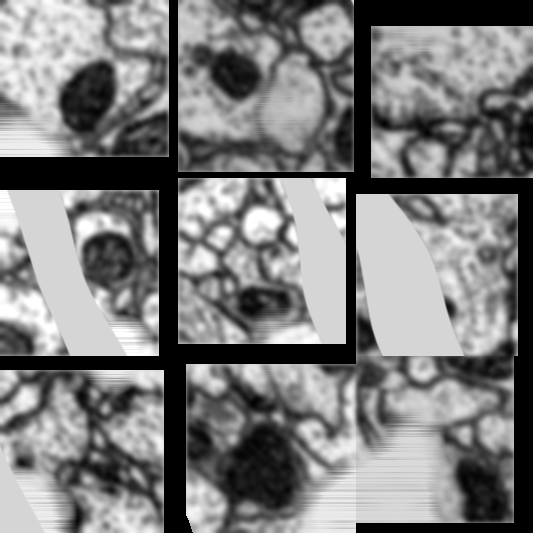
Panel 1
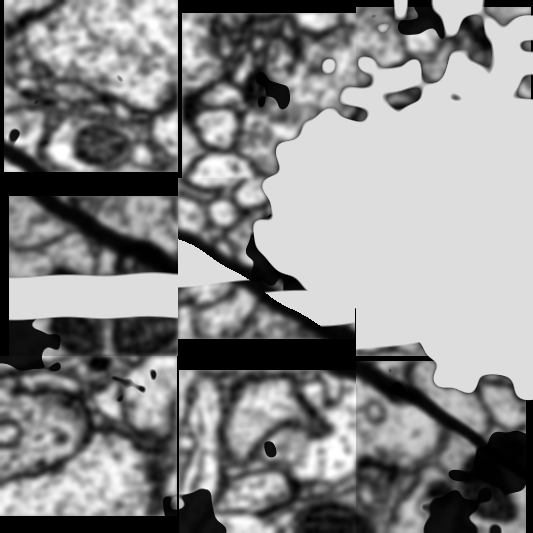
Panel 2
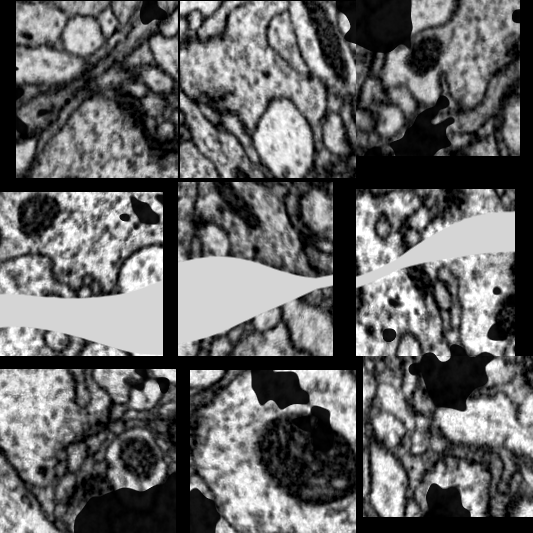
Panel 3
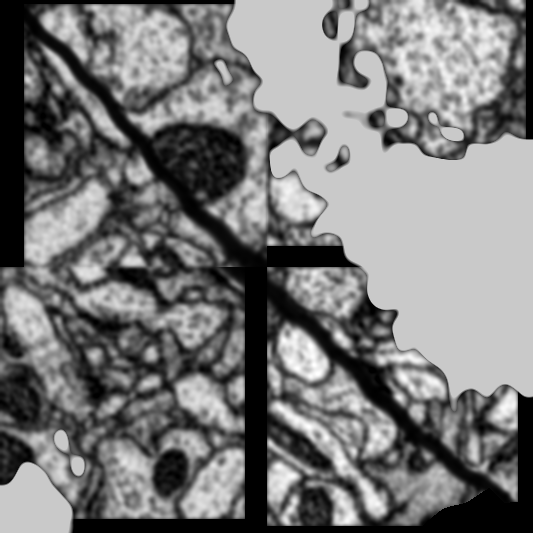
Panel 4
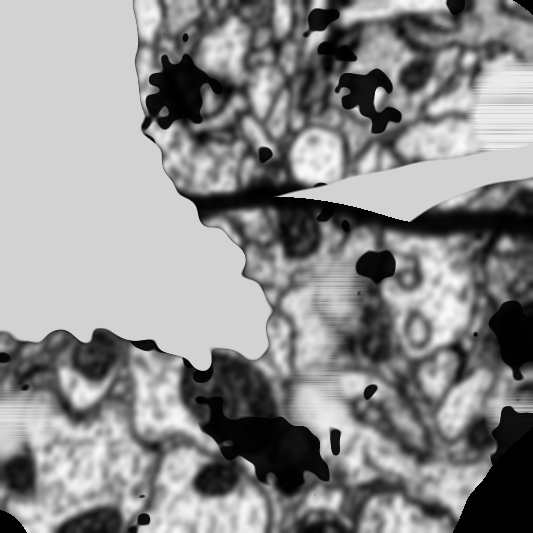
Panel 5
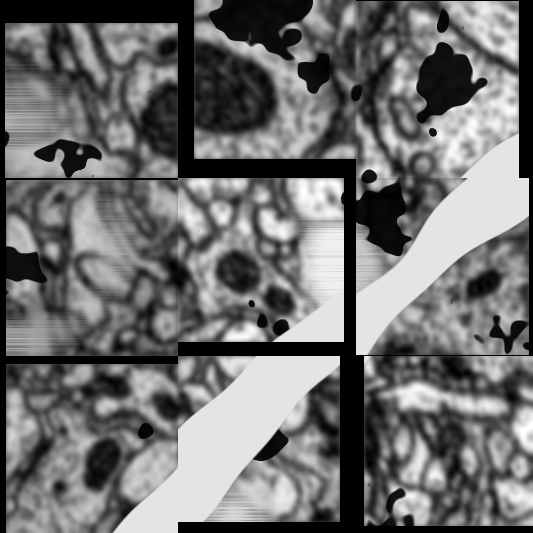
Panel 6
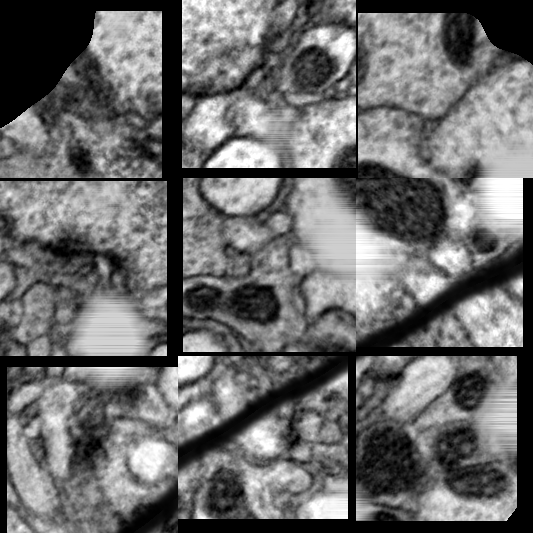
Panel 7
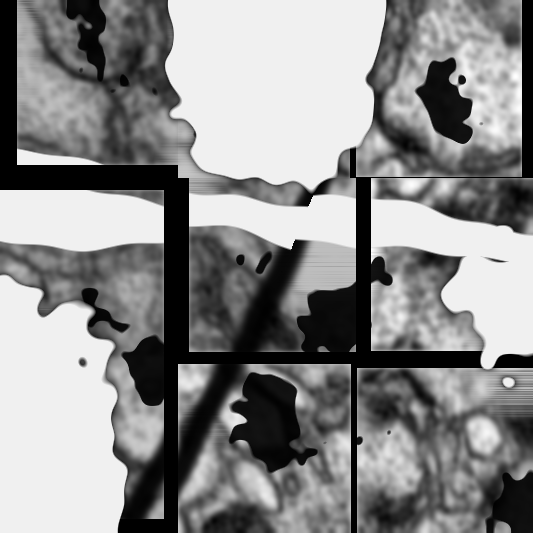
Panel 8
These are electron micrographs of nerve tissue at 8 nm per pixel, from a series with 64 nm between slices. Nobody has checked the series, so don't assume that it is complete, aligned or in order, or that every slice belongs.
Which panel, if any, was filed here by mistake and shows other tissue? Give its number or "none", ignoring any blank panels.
none

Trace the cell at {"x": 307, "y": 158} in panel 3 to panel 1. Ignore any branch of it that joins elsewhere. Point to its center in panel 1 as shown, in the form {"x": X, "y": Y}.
{"x": 328, "y": 30}

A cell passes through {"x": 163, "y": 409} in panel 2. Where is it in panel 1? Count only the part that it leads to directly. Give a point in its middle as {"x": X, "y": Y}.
{"x": 445, "y": 401}

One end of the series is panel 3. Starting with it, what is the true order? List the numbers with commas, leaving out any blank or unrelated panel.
3, 4, 6, 7, 5, 2, 8, 1

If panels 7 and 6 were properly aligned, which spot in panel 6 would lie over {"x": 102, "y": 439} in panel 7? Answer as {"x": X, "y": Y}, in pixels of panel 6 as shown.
{"x": 325, "y": 507}

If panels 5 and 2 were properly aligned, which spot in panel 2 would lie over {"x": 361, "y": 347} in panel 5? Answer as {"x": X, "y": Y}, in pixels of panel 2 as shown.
{"x": 240, "y": 408}

